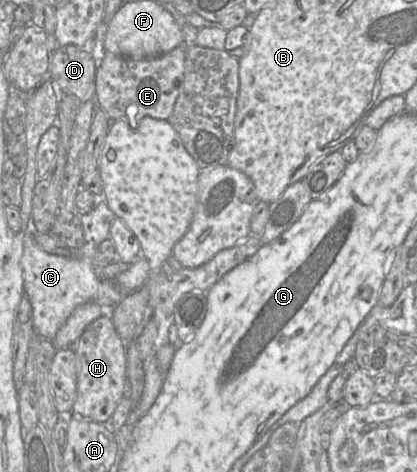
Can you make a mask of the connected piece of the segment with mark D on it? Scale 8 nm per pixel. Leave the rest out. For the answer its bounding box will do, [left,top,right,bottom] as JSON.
[48,46,97,102]

